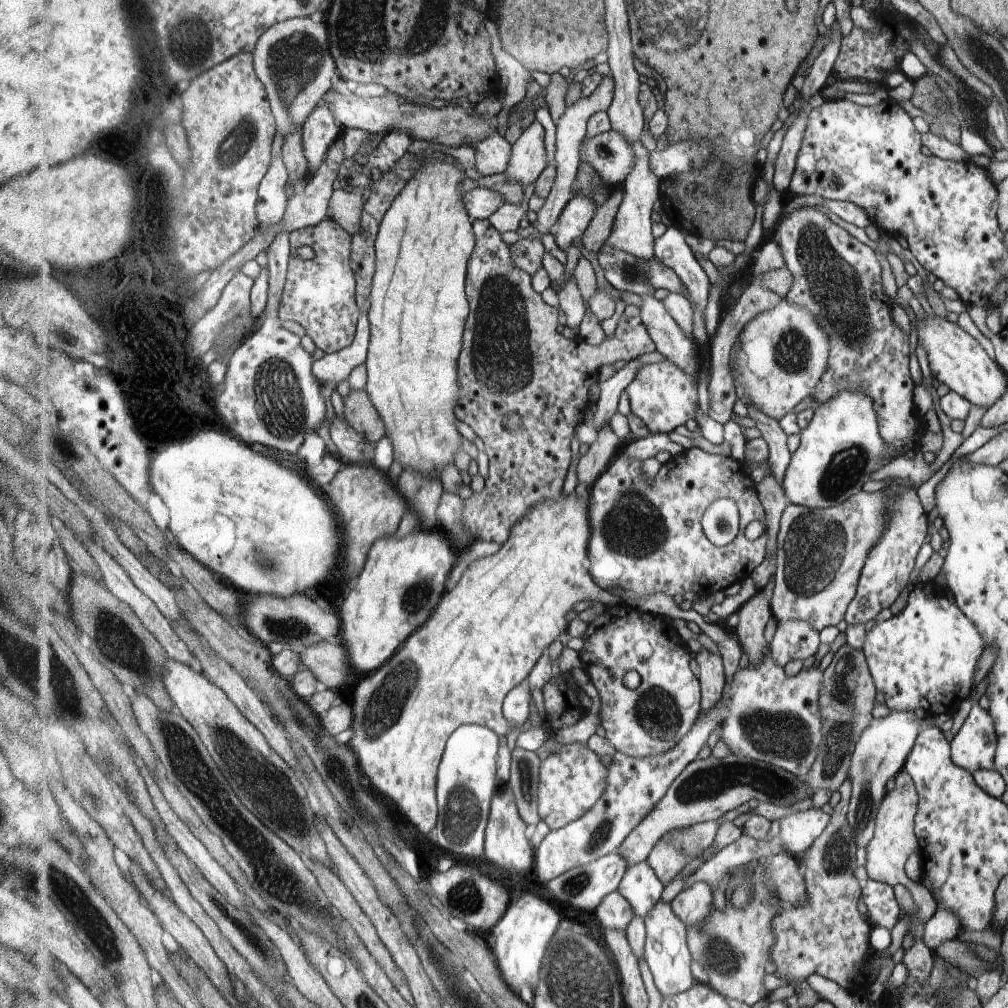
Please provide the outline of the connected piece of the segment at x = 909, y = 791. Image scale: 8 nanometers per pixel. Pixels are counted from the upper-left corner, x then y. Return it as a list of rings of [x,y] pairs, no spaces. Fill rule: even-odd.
[[[899,772],[895,776],[893,789],[883,796],[882,807],[878,812],[878,823],[875,829],[875,838],[871,840],[870,847],[866,852],[866,869],[868,878],[881,881],[889,886],[901,884],[911,894],[911,900],[915,905],[917,917],[923,922],[929,920],[936,909],[936,900],[927,887],[920,881],[911,880],[907,876],[907,860],[919,852],[921,838],[919,832],[914,828],[915,815],[917,814],[918,793],[914,780],[907,772]]]

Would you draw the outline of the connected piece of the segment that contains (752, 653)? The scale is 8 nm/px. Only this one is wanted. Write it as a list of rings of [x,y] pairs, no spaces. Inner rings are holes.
[[[775,577],[737,610],[737,628],[733,629],[738,642],[741,642],[750,664],[759,664],[765,658],[765,626],[774,617],[772,598],[775,590]]]

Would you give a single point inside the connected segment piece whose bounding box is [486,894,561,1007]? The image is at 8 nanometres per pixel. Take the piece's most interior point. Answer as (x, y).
(521, 940)

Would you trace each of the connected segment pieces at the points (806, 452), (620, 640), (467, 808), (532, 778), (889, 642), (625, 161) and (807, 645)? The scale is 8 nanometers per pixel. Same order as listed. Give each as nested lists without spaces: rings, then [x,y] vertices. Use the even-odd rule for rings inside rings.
[[[844,391],[816,409],[814,420],[803,429],[798,449],[786,471],[783,487],[789,503],[809,509],[827,509],[863,491],[873,472],[894,456],[883,441],[874,401],[860,391]]]
[[[615,605],[605,606],[601,615],[595,617],[590,623],[588,623],[587,630],[581,637],[584,641],[581,652],[581,662],[585,664],[585,670],[590,675],[592,684],[596,687],[601,698],[601,718],[603,718],[602,727],[606,731],[606,738],[608,742],[614,746],[618,751],[623,752],[629,756],[635,758],[649,758],[649,756],[657,756],[663,754],[663,752],[669,752],[671,748],[675,748],[691,732],[691,728],[694,727],[695,722],[699,718],[699,714],[702,712],[702,682],[699,677],[693,674],[691,670],[691,651],[687,648],[686,642],[679,636],[675,624],[671,617],[664,617],[661,615],[654,615],[653,613],[644,613],[638,609],[628,607],[627,605]],[[629,671],[637,671],[642,676],[642,683],[637,690],[631,690],[625,686],[623,678]]]
[[[465,725],[448,740],[438,770],[438,825],[427,838],[459,858],[485,855],[486,830],[490,822],[492,800],[497,794],[499,735],[483,725]]]
[[[516,747],[513,751],[512,771],[509,785],[515,792],[519,812],[527,824],[539,824],[539,784],[541,784],[542,756],[535,751]]]
[[[922,584],[915,585],[908,592],[905,607],[898,614],[890,615],[877,622],[867,632],[863,650],[867,662],[876,682],[879,692],[883,693],[884,704],[893,710],[913,710],[923,708],[928,715],[954,715],[959,708],[959,702],[967,696],[971,686],[971,674],[979,652],[983,650],[984,637],[980,630],[965,614],[961,614],[958,606],[949,604],[941,594],[937,594],[935,606],[935,592]]]
[[[614,129],[587,140],[582,148],[582,159],[595,166],[610,187],[623,186],[637,158],[632,142]]]
[[[783,620],[778,622],[770,644],[775,660],[786,666],[793,660],[807,660],[817,654],[821,638],[819,630],[807,620]]]

